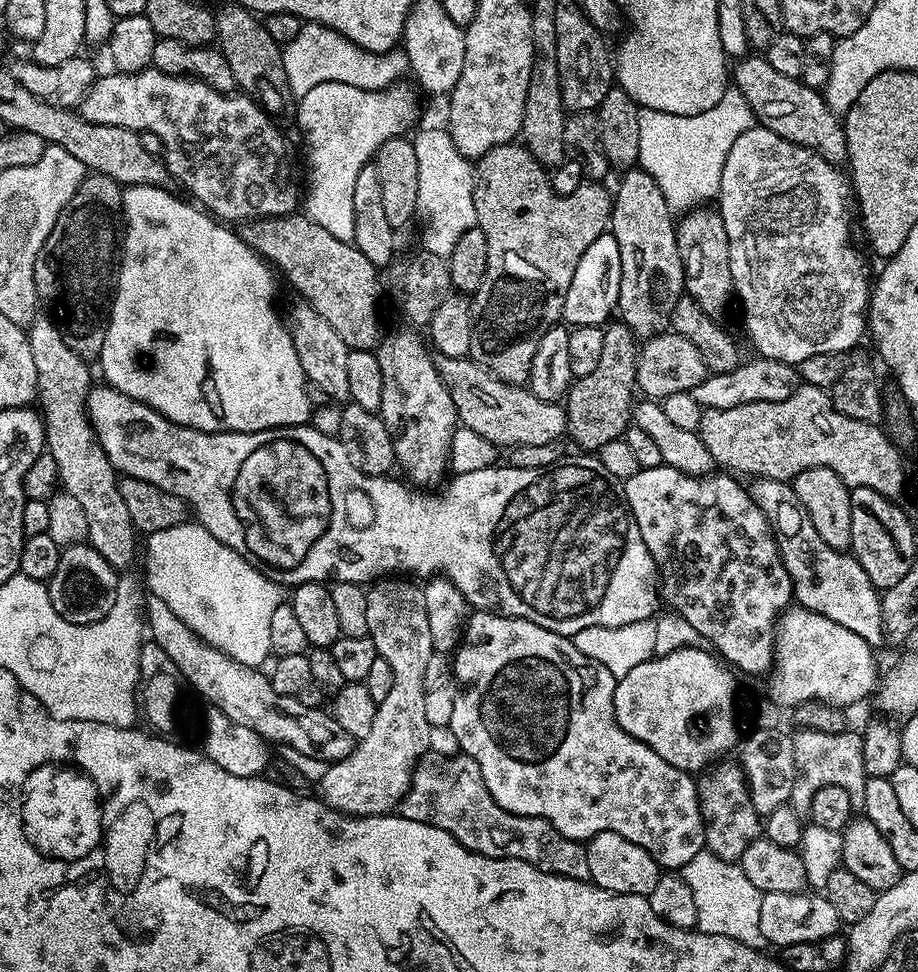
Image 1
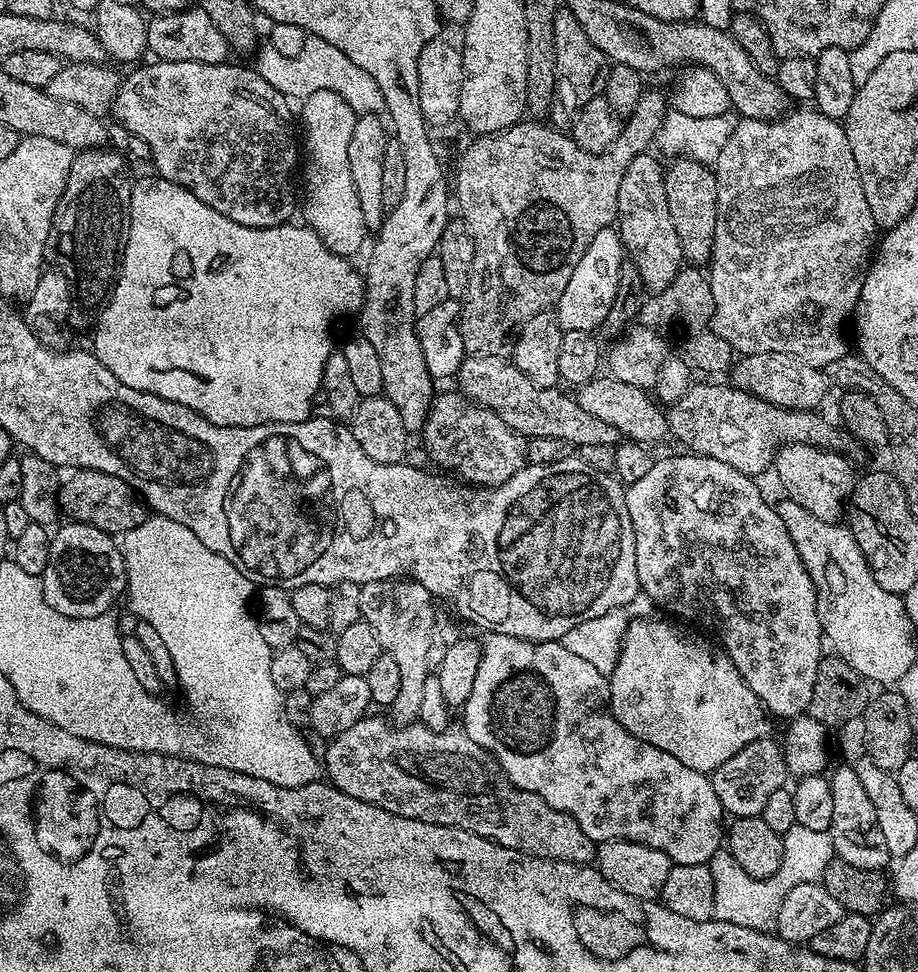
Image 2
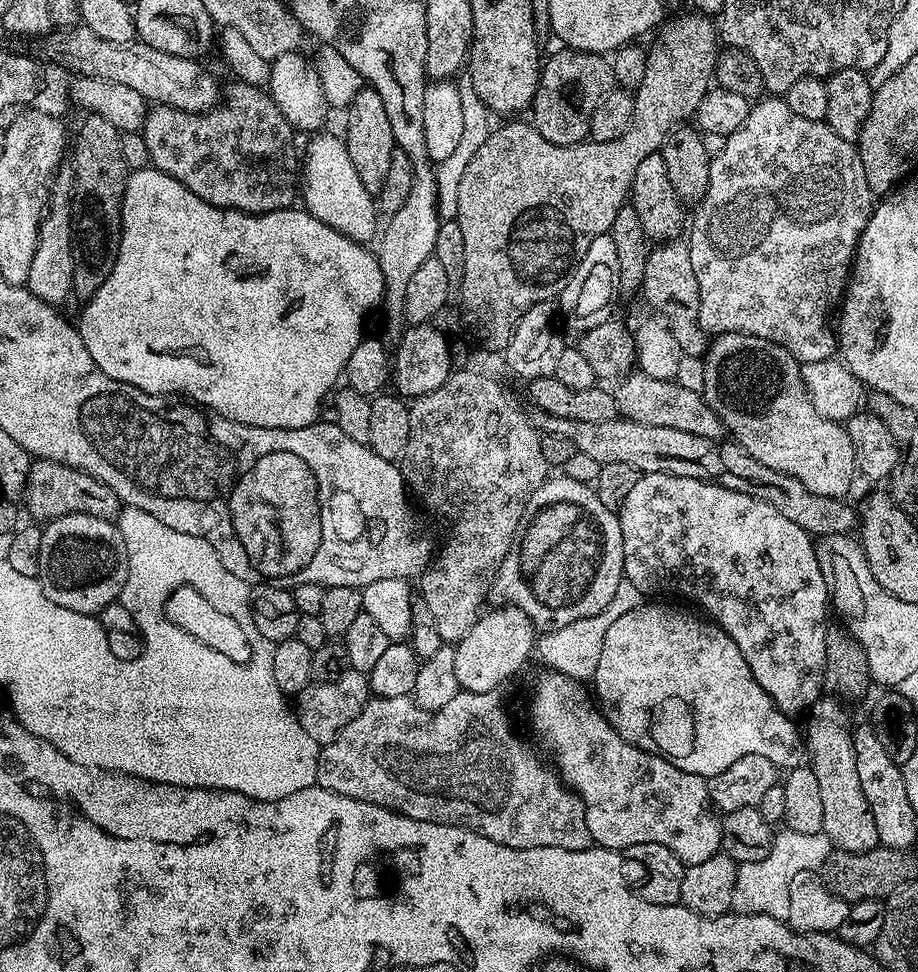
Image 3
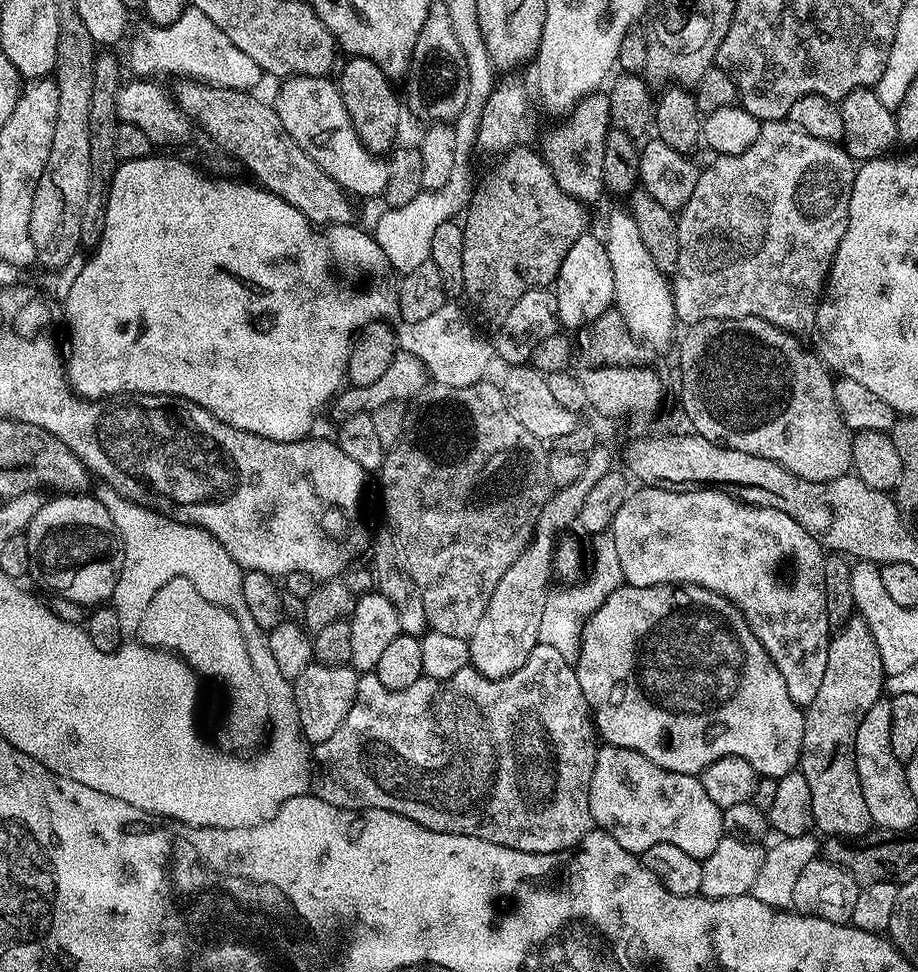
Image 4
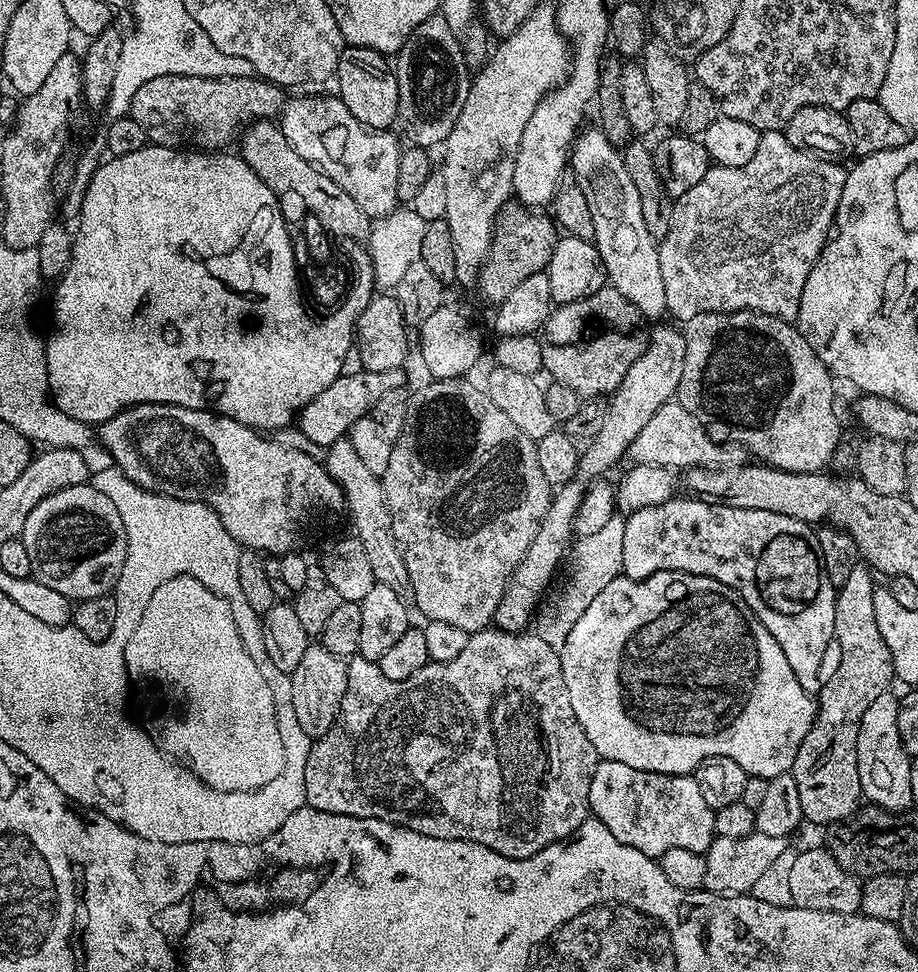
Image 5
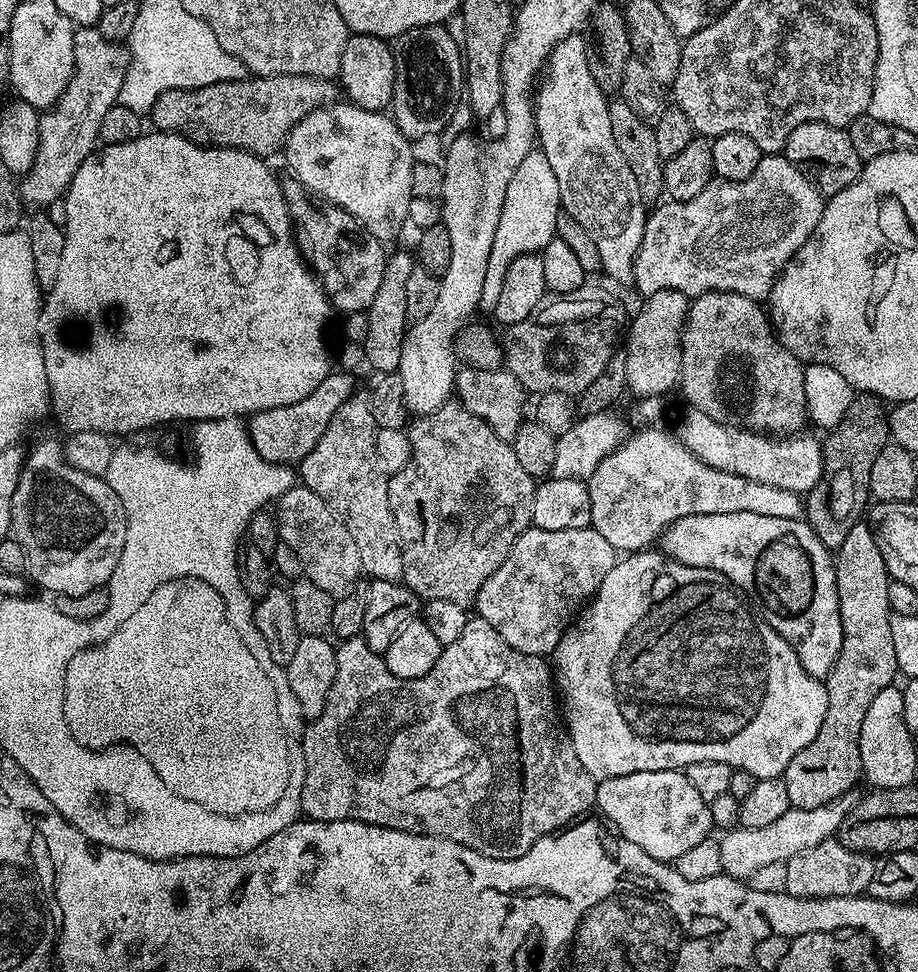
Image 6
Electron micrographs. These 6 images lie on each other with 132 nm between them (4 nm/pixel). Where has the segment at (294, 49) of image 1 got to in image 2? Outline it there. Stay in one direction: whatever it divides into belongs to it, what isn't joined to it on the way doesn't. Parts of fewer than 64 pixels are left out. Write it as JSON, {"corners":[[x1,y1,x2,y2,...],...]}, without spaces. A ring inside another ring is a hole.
{"corners":[[309,36,306,46,302,46,302,51,294,54,294,58,286,58,270,46,262,48,255,53,254,67,262,78,266,78,266,82,270,82,270,86,274,86,284,96,303,98,320,90,330,90,342,97,361,116,384,112,384,99,382,90,378,90,378,82,374,82,374,78,370,78,362,66,354,66,354,62,350,62,350,58,346,58,338,46,330,46,330,42,322,38]]}

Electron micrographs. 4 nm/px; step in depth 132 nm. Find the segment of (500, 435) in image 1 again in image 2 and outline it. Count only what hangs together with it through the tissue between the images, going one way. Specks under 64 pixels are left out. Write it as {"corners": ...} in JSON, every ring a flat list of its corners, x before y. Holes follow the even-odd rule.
{"corners":[[479,354,465,355,460,363,458,373,459,391,464,397,480,404,484,408,494,410,521,436,531,438,562,438,574,446,584,447,590,444,595,446,613,447,620,443,622,437,610,422,602,422,602,418,594,418,594,414,586,414,582,406,578,406,575,395,560,392,559,387,539,388,518,370,511,359,499,356,482,356]]}

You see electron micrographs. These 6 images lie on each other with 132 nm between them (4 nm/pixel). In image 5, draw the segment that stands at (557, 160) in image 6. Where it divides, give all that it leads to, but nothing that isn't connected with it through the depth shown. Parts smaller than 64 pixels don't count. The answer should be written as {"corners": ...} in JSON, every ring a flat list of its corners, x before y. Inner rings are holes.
{"corners":[[599,127,584,128,575,137,570,149,570,172,576,175,575,183,582,194,586,194,586,206,590,206,590,218,594,222,594,243,604,263,607,283,616,288,618,294,625,296,649,321,659,321,659,316,668,312,662,270,658,266,660,249,650,230,646,230,646,222,642,219,642,198,638,198,638,186,634,186,634,178,630,178,626,170,621,149,610,143]]}

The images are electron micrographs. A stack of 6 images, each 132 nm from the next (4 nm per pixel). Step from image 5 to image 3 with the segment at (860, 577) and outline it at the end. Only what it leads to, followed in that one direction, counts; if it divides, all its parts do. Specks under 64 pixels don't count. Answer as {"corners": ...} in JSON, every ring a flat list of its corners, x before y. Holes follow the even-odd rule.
{"corners":[[821,698,807,713,806,756,818,778,822,793,822,818,824,832,841,852,865,852,881,847,878,826,874,826,874,814,870,814,870,802,862,794,858,778,858,762,854,762,854,720,848,717,845,705,836,698]]}

